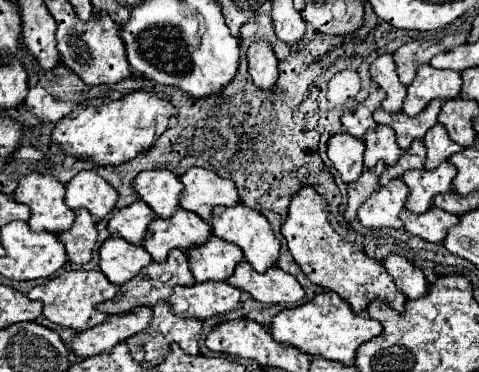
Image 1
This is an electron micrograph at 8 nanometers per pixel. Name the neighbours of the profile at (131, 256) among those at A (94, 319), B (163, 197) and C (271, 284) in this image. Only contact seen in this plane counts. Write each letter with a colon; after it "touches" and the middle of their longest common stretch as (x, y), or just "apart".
A: touches (107, 278)
B: apart
C: apart

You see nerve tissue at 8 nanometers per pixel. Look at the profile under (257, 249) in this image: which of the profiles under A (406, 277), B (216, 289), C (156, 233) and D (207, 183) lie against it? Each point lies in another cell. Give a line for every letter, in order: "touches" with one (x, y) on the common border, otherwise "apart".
A: apart
B: apart
C: touches (210, 227)
D: touches (223, 206)

